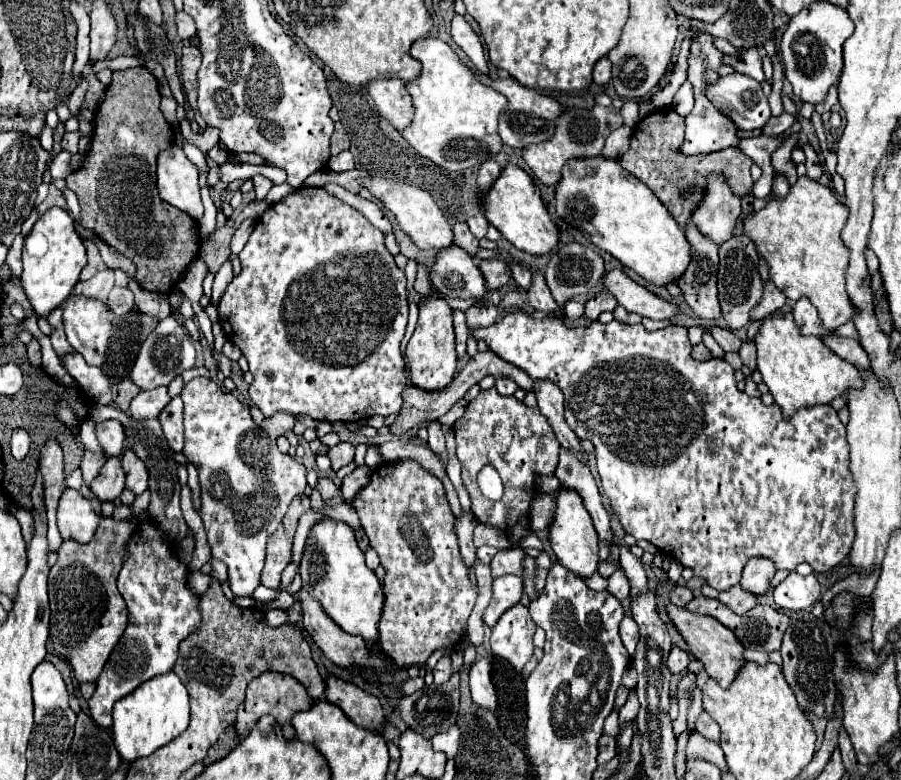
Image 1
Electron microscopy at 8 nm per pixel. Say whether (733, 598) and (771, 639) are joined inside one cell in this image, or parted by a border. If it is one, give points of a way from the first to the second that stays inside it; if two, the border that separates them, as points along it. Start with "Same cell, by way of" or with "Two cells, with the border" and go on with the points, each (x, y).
Two cells, with the border (719, 601), (739, 615), (747, 614), (759, 603)

